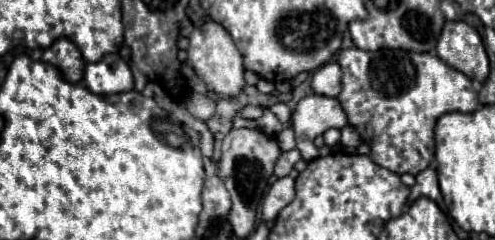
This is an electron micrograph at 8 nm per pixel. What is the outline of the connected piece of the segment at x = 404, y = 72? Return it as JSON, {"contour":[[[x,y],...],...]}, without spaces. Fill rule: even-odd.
{"contour":[[[358,47],[342,49],[338,53],[338,65],[342,67],[342,91],[338,101],[348,117],[348,125],[358,131],[362,141],[370,147],[370,159],[390,169],[396,175],[418,175],[428,169],[434,157],[434,125],[436,119],[448,111],[472,113],[478,109],[478,97],[474,93],[472,81],[448,67],[436,53],[414,53],[402,49],[380,49],[380,51],[362,51]]]}

